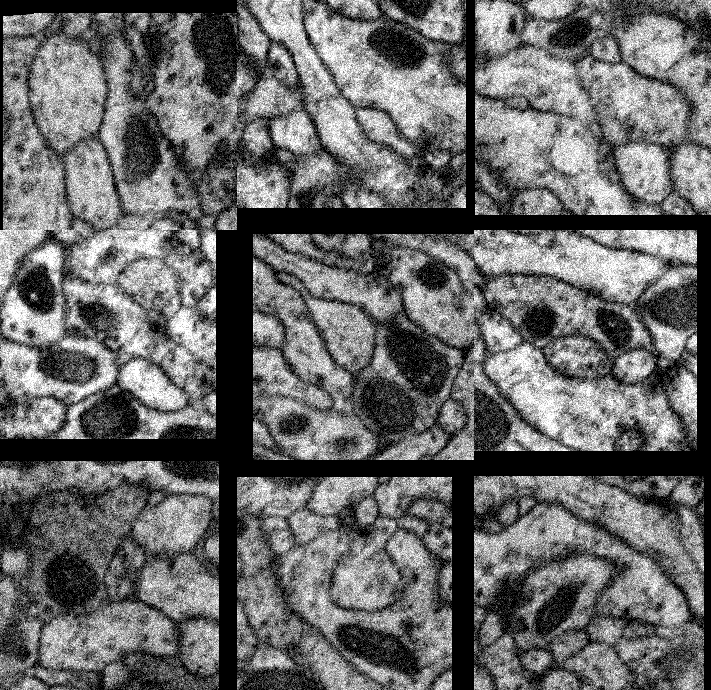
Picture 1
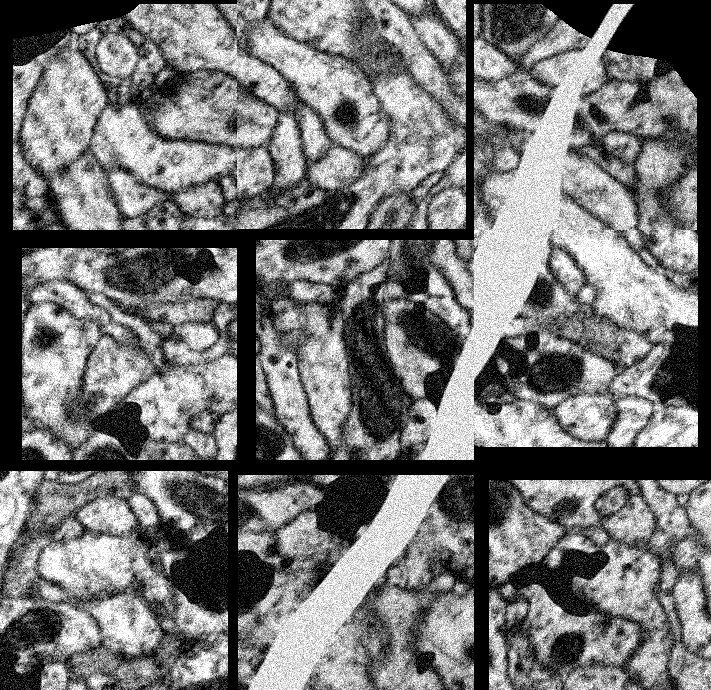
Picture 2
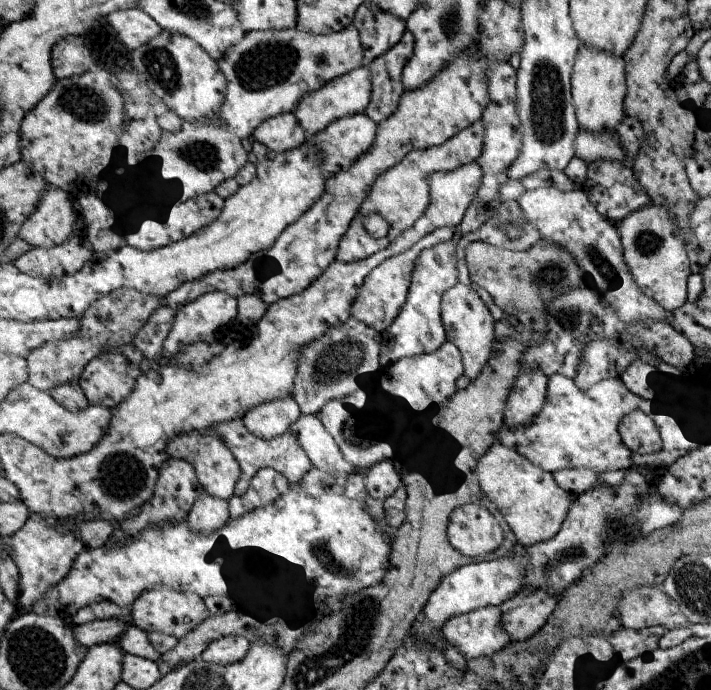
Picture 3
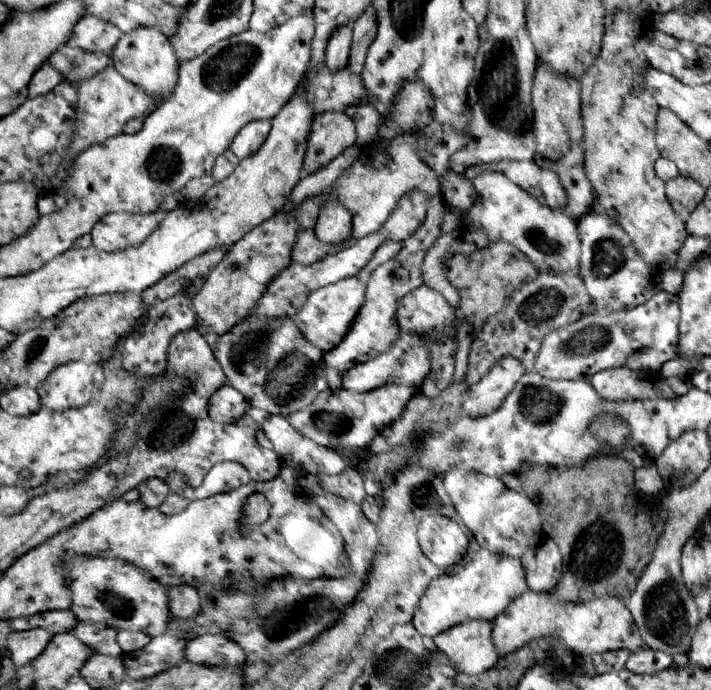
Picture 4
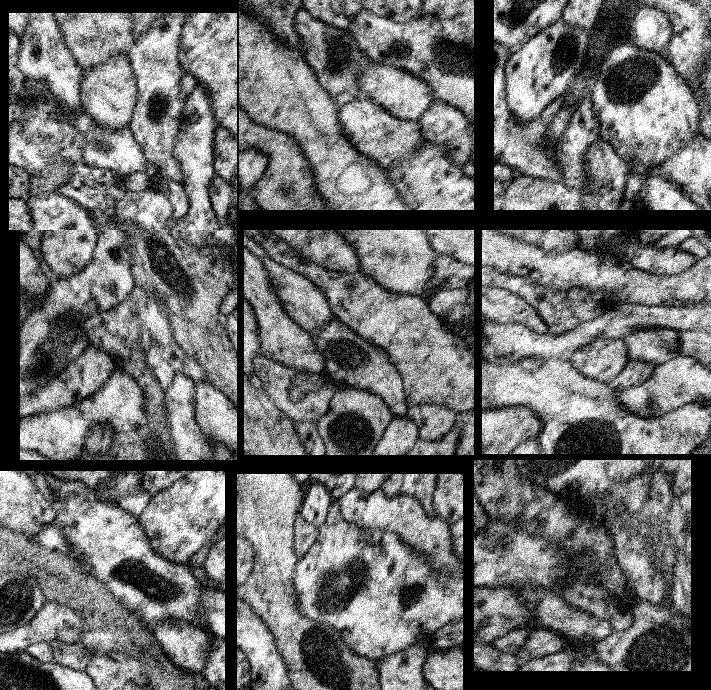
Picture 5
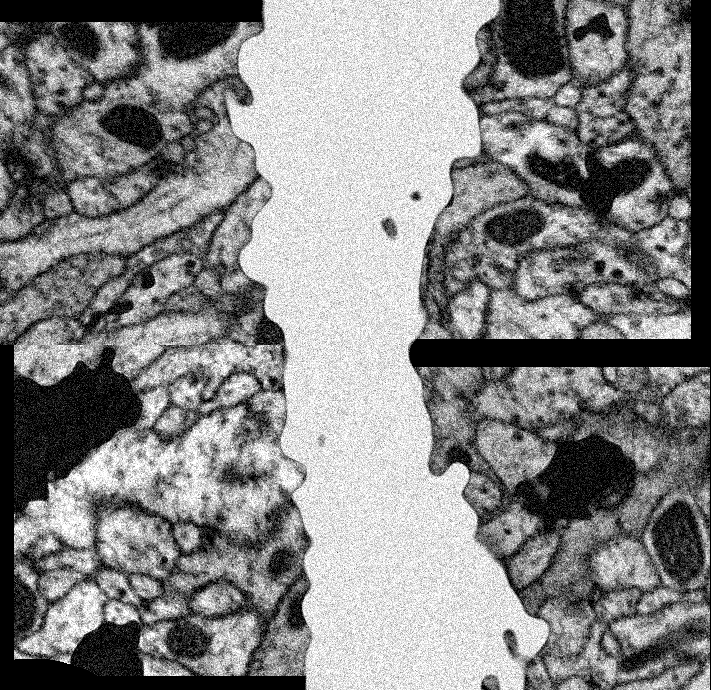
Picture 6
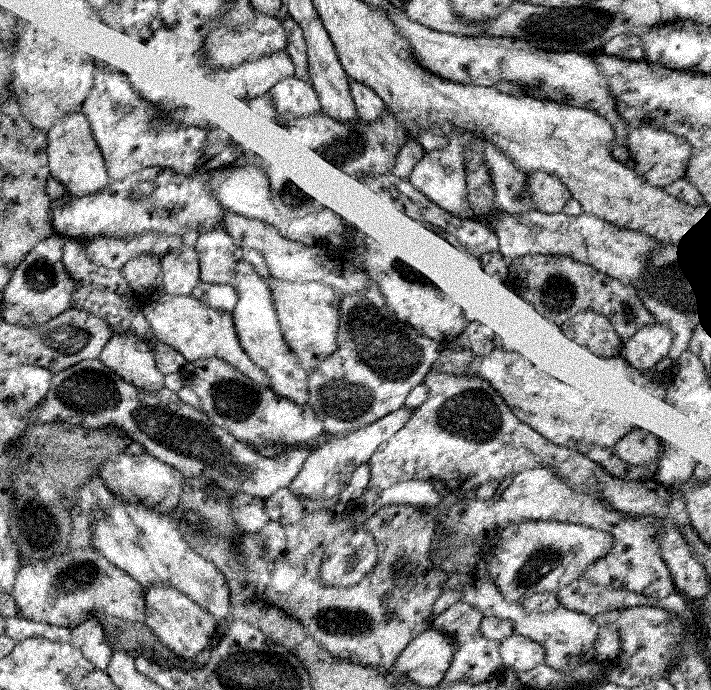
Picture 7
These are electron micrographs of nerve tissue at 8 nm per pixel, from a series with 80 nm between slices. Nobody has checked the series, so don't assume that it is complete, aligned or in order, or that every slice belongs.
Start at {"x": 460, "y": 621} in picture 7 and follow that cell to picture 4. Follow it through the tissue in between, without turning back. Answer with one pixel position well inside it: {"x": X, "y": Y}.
{"x": 163, "y": 653}

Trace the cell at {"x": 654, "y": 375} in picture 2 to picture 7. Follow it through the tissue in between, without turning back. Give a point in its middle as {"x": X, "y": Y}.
{"x": 679, "y": 284}

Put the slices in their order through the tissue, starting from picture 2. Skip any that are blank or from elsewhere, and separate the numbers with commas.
2, 7, 1, 4, 6, 3, 5

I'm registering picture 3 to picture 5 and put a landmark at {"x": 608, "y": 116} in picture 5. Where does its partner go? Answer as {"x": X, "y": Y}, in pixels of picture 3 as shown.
{"x": 115, "y": 136}

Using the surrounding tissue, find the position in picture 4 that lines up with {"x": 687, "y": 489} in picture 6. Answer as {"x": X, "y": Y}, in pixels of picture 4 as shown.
{"x": 674, "y": 561}

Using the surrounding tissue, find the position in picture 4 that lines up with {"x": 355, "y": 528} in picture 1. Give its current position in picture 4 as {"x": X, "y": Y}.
{"x": 300, "y": 490}

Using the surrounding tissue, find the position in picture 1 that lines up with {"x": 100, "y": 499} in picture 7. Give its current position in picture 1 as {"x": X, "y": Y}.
{"x": 132, "y": 547}

